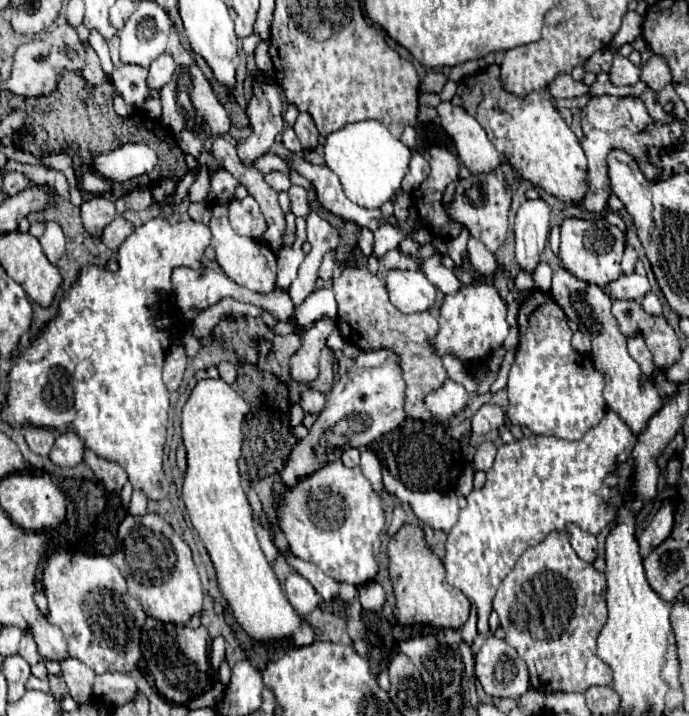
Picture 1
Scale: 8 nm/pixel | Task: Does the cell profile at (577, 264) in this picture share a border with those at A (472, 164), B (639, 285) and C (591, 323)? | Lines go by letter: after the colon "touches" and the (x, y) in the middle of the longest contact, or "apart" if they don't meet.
A: apart
B: touches (613, 281)
C: touches (582, 279)

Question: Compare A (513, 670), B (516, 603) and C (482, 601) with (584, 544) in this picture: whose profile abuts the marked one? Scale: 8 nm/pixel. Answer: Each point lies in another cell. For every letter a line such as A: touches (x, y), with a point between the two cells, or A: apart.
A: apart
B: touches (575, 551)
C: touches (580, 529)

